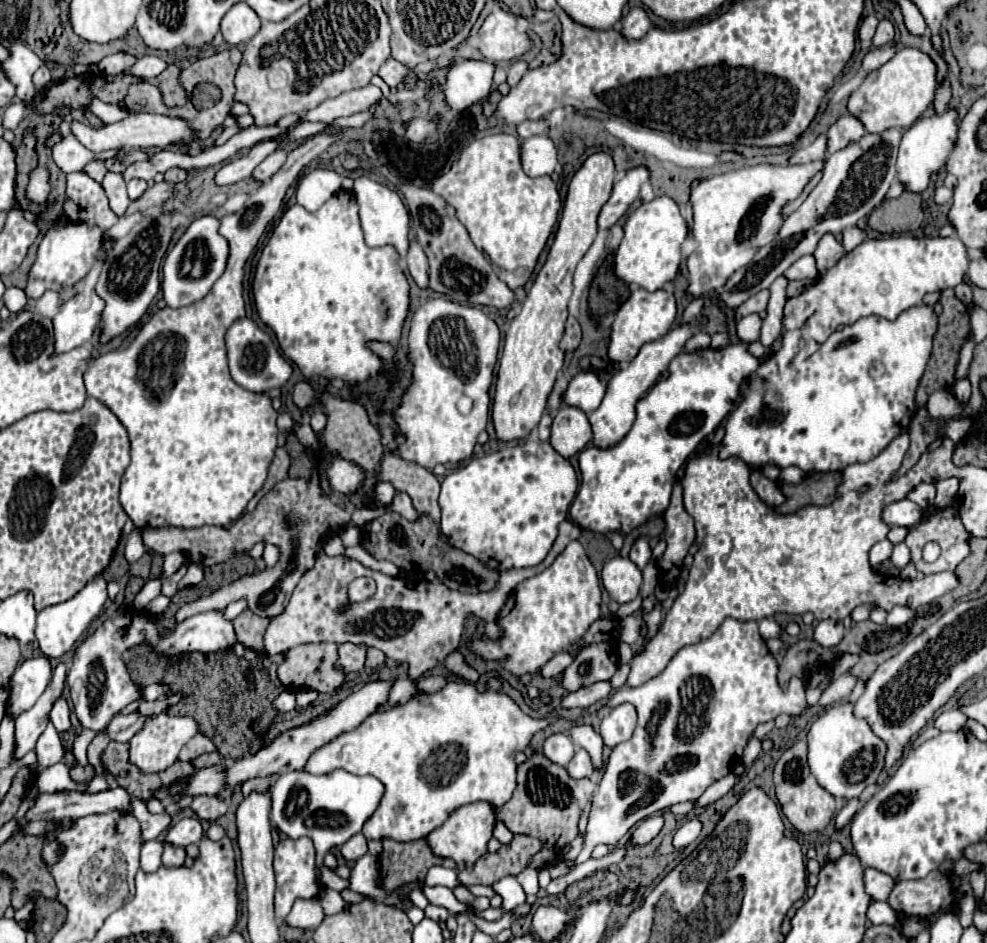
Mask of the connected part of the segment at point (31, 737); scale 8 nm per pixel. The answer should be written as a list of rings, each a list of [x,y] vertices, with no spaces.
[[[59,663],[53,669],[53,679],[47,685],[45,693],[39,697],[39,701],[23,711],[17,721],[15,721],[15,757],[21,759],[25,753],[35,749],[35,743],[39,739],[39,735],[45,731],[45,725],[49,725],[49,711],[53,709],[53,703],[63,695],[63,687],[65,687],[65,665]]]

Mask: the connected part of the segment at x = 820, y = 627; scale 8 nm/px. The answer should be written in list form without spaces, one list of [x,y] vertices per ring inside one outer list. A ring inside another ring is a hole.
[[[825,619],[815,625],[815,641],[821,647],[835,647],[845,637],[845,625],[841,619]]]

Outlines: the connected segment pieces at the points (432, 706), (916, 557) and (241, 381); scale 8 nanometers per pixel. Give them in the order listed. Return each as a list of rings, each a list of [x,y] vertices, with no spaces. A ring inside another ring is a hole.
[[[451,681],[437,693],[419,691],[407,703],[395,705],[387,711],[373,713],[365,719],[361,727],[351,733],[343,733],[319,751],[311,755],[305,771],[313,775],[331,773],[335,769],[345,769],[355,775],[373,775],[385,785],[385,795],[377,811],[365,821],[363,835],[367,839],[395,839],[395,841],[415,841],[429,835],[429,831],[441,827],[449,815],[461,807],[475,801],[487,801],[495,809],[501,809],[513,795],[517,783],[517,763],[515,755],[529,747],[531,737],[547,727],[545,719],[533,719],[525,715],[519,705],[505,693],[483,691],[479,693],[473,683]]]
[[[949,505],[949,507],[943,507],[943,509],[939,509],[939,507],[933,509],[933,513],[929,513],[917,525],[909,527],[909,535],[905,537],[905,543],[911,549],[911,561],[915,563],[917,571],[929,575],[929,573],[939,573],[939,571],[953,571],[969,555],[969,537],[971,535],[967,533],[967,529],[961,523],[959,509],[955,505]],[[929,541],[937,541],[939,547],[941,547],[941,555],[935,563],[927,563],[921,557],[921,551],[923,551],[925,543],[929,543]]]
[[[237,319],[225,335],[225,345],[227,345],[227,355],[229,355],[229,369],[231,369],[231,377],[237,385],[249,389],[249,391],[271,391],[271,389],[279,389],[283,387],[291,373],[293,367],[291,363],[281,355],[281,351],[277,349],[275,341],[269,337],[269,333],[265,333],[263,329],[259,329],[259,325],[249,319]]]

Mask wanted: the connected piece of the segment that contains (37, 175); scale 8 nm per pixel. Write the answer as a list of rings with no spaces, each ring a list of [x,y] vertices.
[[[37,167],[31,173],[31,181],[29,181],[29,199],[43,203],[49,197],[49,173],[43,167]]]

